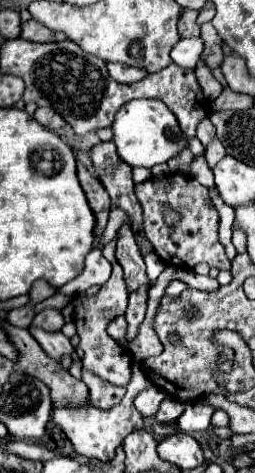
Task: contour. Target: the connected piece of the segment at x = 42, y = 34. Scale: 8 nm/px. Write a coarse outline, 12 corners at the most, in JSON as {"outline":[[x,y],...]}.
{"outline":[[30,19],[22,23],[22,39],[34,43],[64,41],[64,33],[50,31]]}

